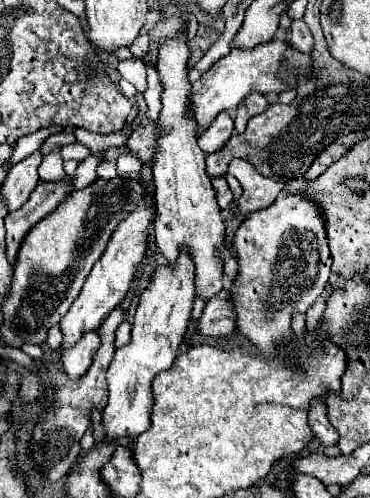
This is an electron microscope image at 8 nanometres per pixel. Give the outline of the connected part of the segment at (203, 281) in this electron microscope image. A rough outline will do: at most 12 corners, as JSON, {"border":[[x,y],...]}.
{"border":[[162,40],[154,238],[222,290],[226,224],[190,122],[188,40]]}

